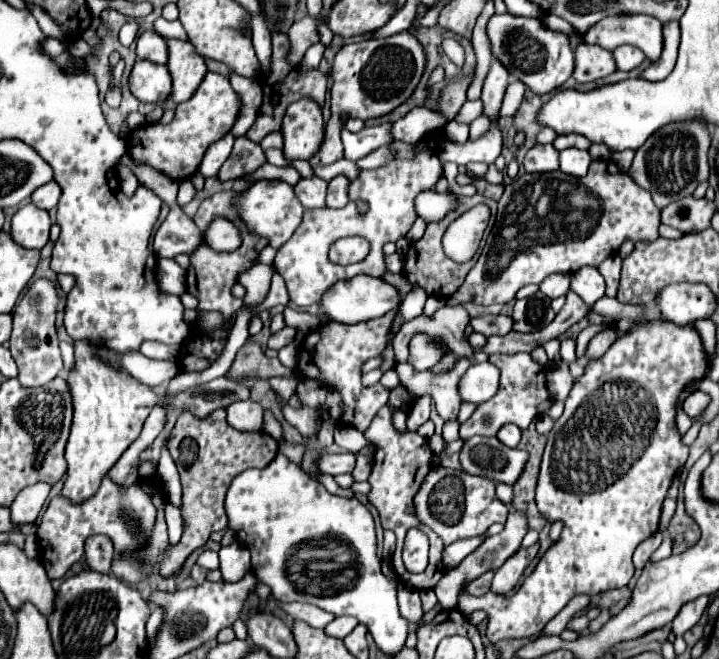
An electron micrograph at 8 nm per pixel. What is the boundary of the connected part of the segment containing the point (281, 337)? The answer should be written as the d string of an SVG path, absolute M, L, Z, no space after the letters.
M285 326L283 330L279 330L279 332L271 334L267 346L270 349L278 351L281 350L283 346L287 346L289 342L293 342L293 338L295 338L295 328L291 328L291 326Z

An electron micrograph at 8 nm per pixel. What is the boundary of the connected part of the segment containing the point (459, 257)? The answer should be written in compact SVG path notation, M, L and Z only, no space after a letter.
M485 204L463 212L455 222L451 222L443 236L445 254L455 262L467 262L469 258L473 258L481 244L487 222L489 208Z

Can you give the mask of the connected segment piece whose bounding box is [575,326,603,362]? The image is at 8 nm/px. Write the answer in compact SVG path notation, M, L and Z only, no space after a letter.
M587 326L583 332L579 332L579 336L577 336L577 362L583 362L583 354L585 354L585 348L587 348L587 344L589 344L589 340L601 330L603 326Z

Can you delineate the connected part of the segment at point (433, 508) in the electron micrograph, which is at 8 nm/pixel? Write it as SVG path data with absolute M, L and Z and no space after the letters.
M433 466L415 496L415 510L423 524L437 532L445 544L451 544L461 538L485 534L495 522L505 522L509 506L495 496L495 482L461 470Z

